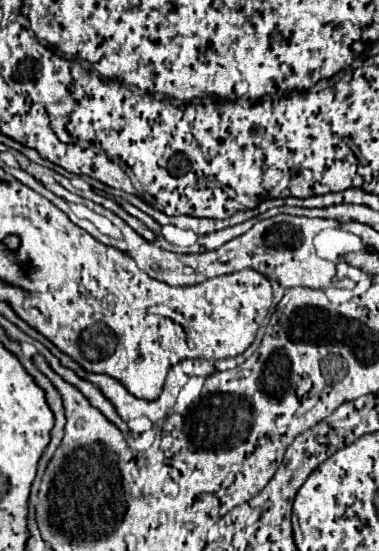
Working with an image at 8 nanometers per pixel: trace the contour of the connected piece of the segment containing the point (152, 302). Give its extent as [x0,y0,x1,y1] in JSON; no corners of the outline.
[26,208,272,400]

